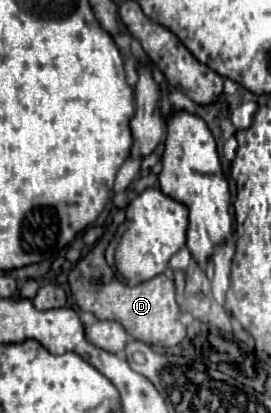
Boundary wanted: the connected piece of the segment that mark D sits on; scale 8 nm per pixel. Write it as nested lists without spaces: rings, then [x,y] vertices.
[[[98,242],[68,274],[70,290],[80,310],[92,312],[98,320],[116,320],[122,328],[140,342],[152,346],[176,346],[186,336],[186,326],[180,322],[174,282],[160,274],[138,286],[120,282],[104,260],[104,242]]]

